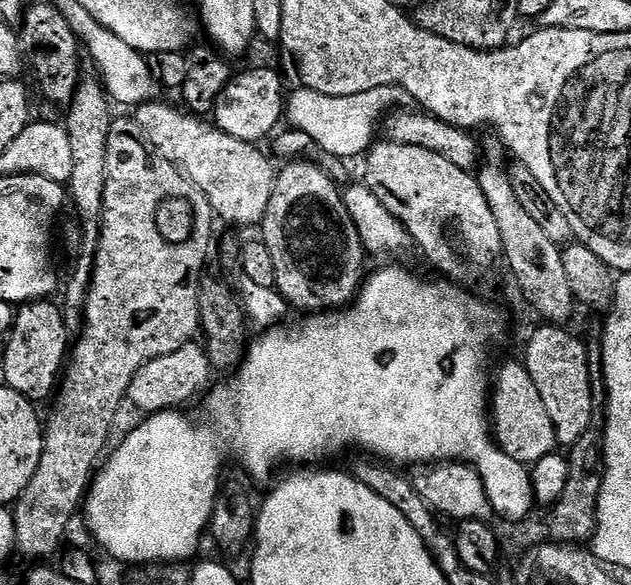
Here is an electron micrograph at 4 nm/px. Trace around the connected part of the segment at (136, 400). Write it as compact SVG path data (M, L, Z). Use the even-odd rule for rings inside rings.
M197 341L189 342L184 344L184 348L176 348L176 352L168 352L168 356L160 356L144 364L140 372L136 372L130 384L129 405L134 405L138 410L146 410L142 412L147 415L158 414L162 410L178 410L211 385L210 374L212 367L205 349Z

